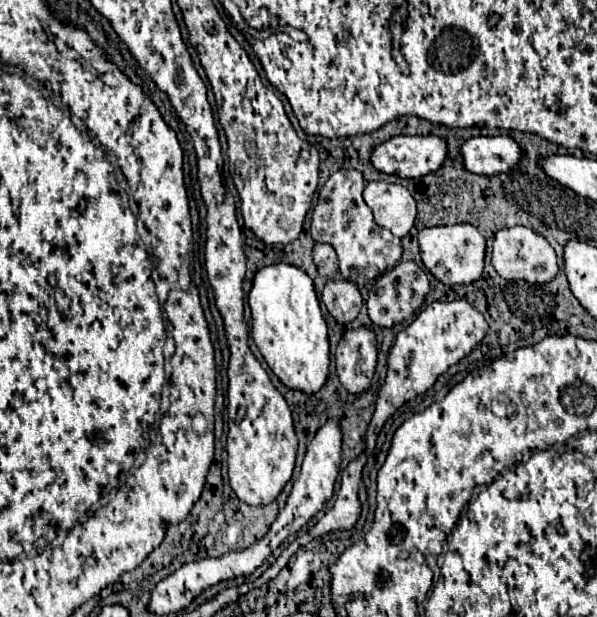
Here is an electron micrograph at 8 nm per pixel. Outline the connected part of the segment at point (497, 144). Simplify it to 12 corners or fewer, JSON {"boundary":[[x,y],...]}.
{"boundary":[[477,136],[463,146],[465,168],[501,174],[525,158],[511,136]]}

